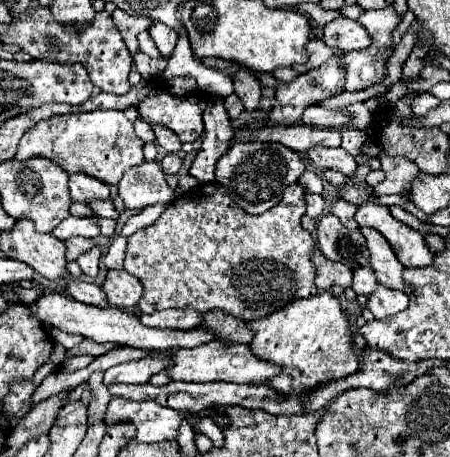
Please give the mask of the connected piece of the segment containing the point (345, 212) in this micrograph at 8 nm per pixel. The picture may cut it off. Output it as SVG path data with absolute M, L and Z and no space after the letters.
M338 199L338 201L332 203L330 211L342 221L344 227L348 227L348 229L358 229L358 225L356 225L356 221L354 221L354 213L356 213L356 207L354 207L354 205Z

